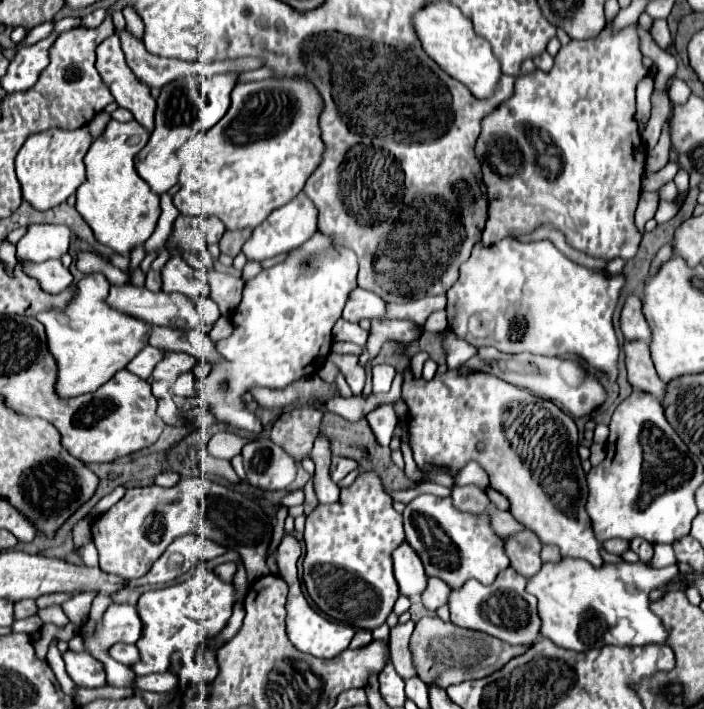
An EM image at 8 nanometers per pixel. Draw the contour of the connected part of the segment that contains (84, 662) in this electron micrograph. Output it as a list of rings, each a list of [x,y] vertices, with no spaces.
[[[67,650],[63,654],[65,666],[67,666],[67,674],[71,676],[71,680],[77,686],[85,686],[85,688],[101,688],[105,686],[105,668],[101,666],[101,662],[97,662],[97,658],[89,656],[87,652],[71,652]]]

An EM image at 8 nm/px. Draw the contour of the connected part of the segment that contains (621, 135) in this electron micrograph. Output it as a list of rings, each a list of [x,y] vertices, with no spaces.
[[[611,22],[605,24],[601,34],[593,40],[571,40],[567,46],[563,46],[557,56],[555,56],[555,66],[551,72],[541,72],[537,70],[535,74],[519,76],[515,82],[515,94],[507,102],[503,102],[493,114],[489,114],[483,120],[483,132],[477,140],[477,156],[483,166],[483,182],[489,192],[489,220],[483,230],[483,246],[493,246],[495,242],[507,238],[511,232],[525,234],[529,230],[535,230],[541,224],[553,224],[559,228],[567,242],[591,256],[613,260],[613,258],[633,258],[637,254],[637,246],[641,242],[641,234],[635,228],[635,208],[639,202],[641,194],[641,174],[645,170],[645,146],[641,144],[639,132],[637,132],[637,122],[635,122],[635,88],[637,84],[649,74],[649,68],[643,66],[643,54],[639,50],[639,34],[637,26],[625,26],[621,30],[613,30]]]

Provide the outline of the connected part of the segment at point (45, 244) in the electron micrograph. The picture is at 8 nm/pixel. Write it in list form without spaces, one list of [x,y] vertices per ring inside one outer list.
[[[31,224],[27,234],[17,242],[17,256],[33,262],[45,262],[49,258],[61,258],[69,250],[69,228],[55,224]]]

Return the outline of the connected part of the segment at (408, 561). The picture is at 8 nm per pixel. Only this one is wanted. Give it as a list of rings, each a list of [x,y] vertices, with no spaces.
[[[403,542],[393,552],[393,564],[395,564],[395,578],[399,584],[399,592],[407,598],[417,600],[427,586],[427,574],[421,558],[407,542]]]

